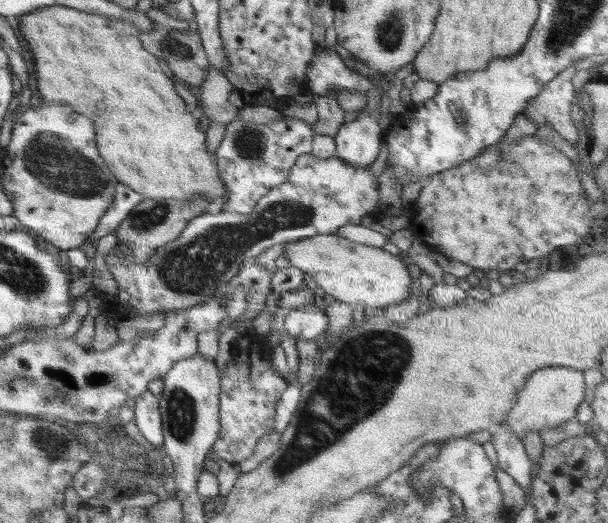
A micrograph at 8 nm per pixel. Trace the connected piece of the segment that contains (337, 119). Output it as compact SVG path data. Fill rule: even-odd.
M328 90L325 95L319 95L316 99L318 121L312 125L312 129L320 136L332 136L338 132L345 123L344 110L338 104L338 90Z

